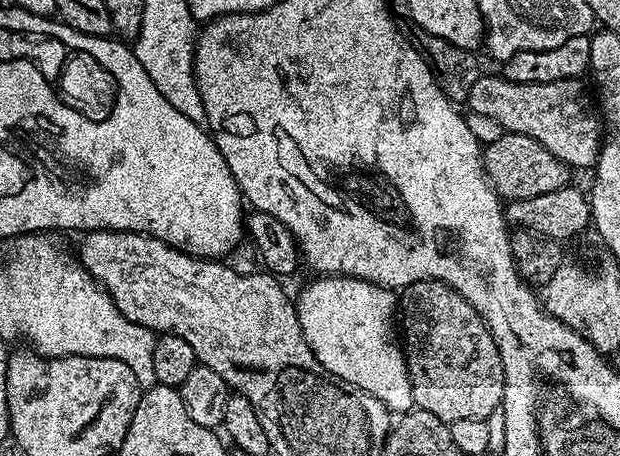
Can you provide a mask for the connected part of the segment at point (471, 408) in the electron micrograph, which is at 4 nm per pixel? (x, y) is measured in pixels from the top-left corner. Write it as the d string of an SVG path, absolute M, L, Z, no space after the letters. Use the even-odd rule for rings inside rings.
M442 281L411 283L399 297L399 329L405 332L403 348L409 378L413 381L413 402L416 408L452 423L459 419L489 419L502 408L505 400L505 368L500 347L486 319L458 289Z

